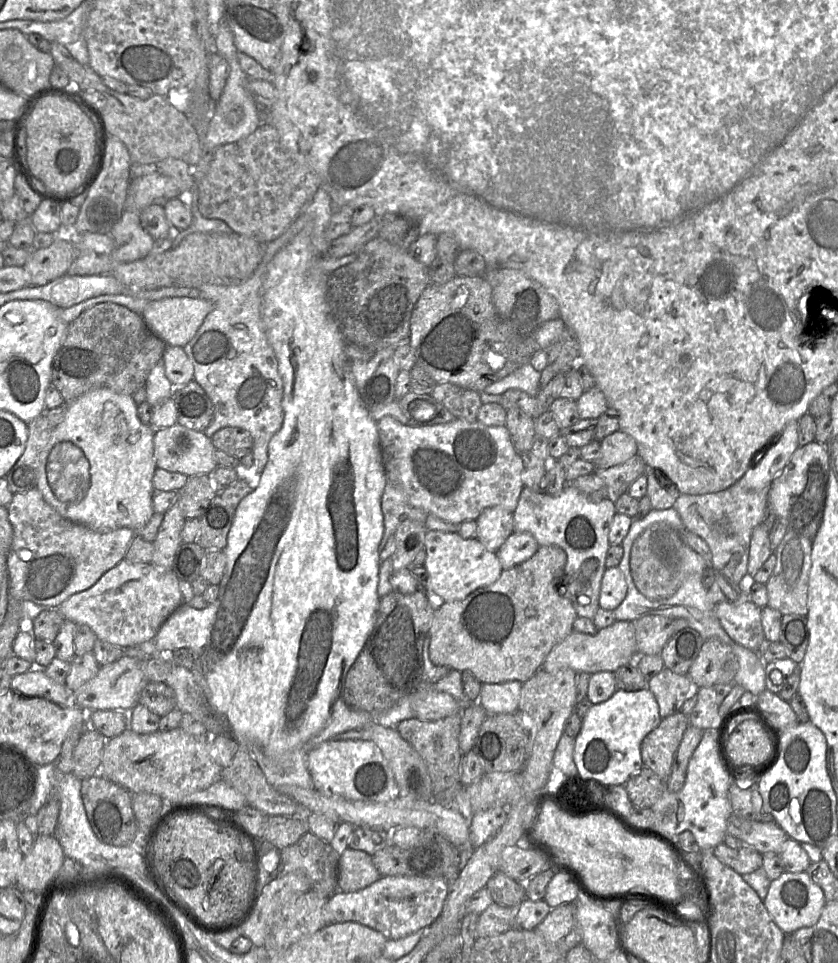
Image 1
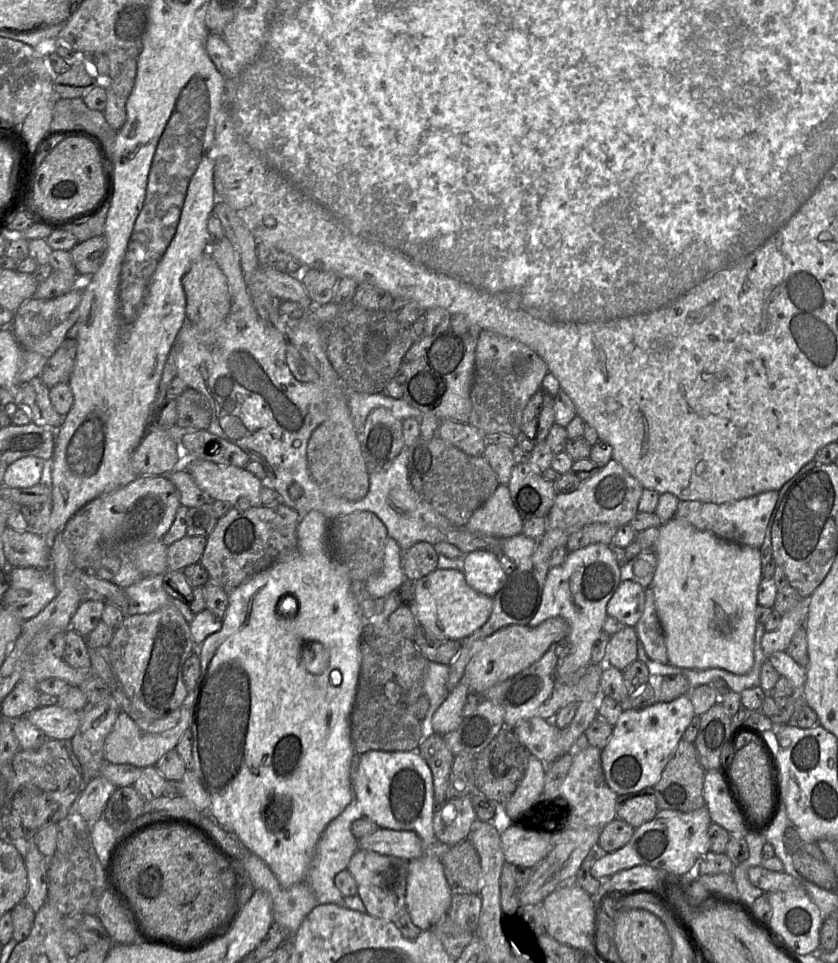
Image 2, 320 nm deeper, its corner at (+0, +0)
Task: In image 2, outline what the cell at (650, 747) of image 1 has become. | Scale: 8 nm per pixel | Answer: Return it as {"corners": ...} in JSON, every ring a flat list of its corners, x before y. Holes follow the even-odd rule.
{"corners":[[681,739,674,755,666,764,660,780,653,786,658,809,692,812,705,807,703,785,706,771,701,766,693,743]]}

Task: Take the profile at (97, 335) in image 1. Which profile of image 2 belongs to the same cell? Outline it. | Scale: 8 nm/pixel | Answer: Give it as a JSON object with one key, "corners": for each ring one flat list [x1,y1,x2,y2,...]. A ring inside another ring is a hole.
{"corners":[[66,338,48,359,39,376,47,388,68,381,75,365,77,347,77,339]]}

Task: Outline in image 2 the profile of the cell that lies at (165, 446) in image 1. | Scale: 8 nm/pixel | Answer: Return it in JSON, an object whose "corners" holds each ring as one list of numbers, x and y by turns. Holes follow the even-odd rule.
{"corners":[[184,460,180,468,189,472,212,501,225,501,241,509,263,505,260,493,264,484,245,468,205,460]]}

